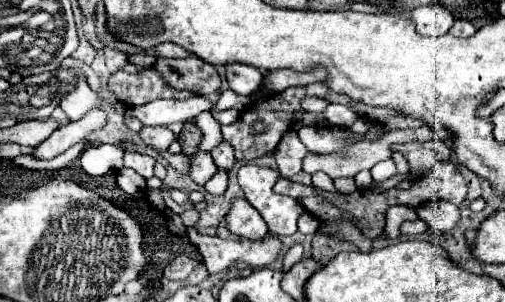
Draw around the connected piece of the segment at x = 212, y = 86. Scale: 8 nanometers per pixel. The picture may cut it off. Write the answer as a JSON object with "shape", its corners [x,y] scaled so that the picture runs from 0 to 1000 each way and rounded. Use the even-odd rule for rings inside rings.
{"shape":[[[388,182],[368,195],[313,189],[305,228],[341,295],[380,301],[388,315],[416,315],[436,295],[436,248],[428,222]]]}

